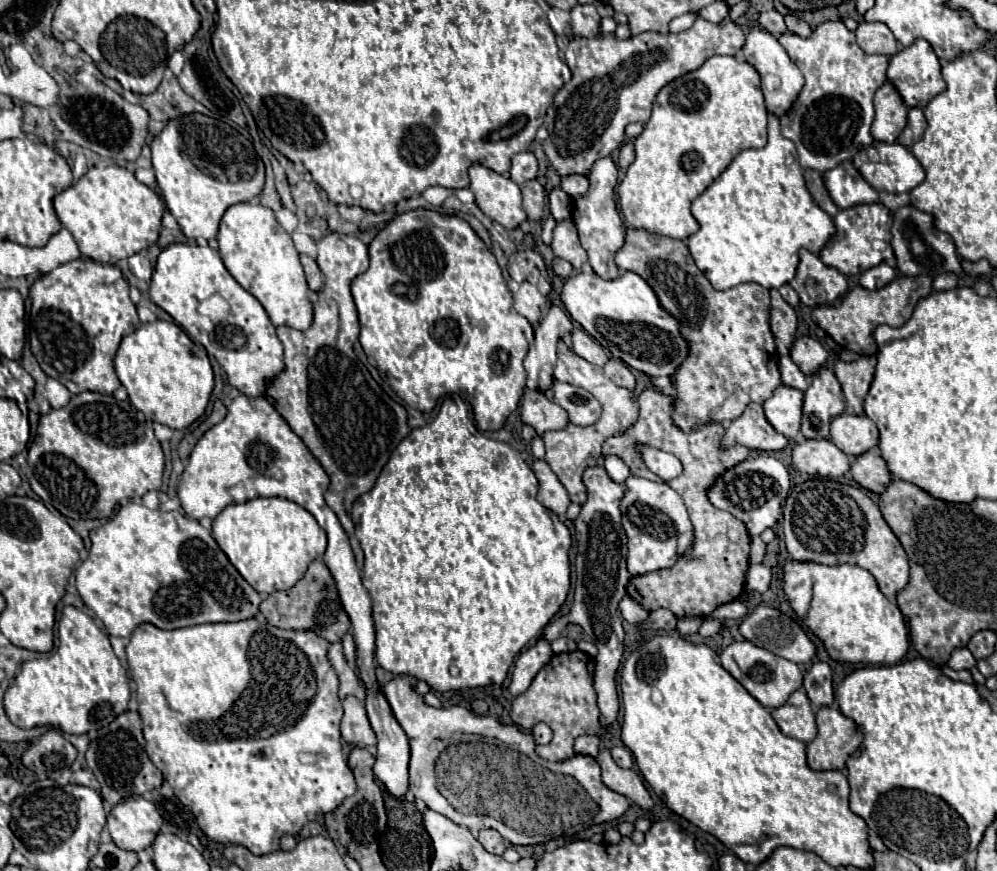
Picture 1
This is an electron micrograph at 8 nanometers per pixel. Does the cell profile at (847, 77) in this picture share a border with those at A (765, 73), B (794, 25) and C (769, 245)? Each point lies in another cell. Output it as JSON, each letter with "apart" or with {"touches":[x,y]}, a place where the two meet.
{"A":{"touches":[800,72]},"B":{"touches":[801,36]},"C":{"touches":[792,142]}}

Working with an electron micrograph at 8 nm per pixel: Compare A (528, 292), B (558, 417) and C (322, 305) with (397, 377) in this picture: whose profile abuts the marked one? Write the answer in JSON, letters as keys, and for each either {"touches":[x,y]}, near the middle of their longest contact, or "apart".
{"A":{"touches":[518,312]},"B":{"touches":[521,397]},"C":{"touches":[352,295]}}

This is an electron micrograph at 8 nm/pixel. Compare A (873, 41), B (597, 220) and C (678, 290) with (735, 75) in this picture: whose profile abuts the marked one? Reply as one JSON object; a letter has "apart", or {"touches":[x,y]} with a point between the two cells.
{"A":"apart","B":{"touches":[617,202]},"C":{"touches":[655,233]}}

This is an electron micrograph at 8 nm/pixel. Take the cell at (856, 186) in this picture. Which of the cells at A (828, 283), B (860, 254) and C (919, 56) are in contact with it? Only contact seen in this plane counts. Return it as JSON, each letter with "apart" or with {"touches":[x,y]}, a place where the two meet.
{"A":"apart","B":{"touches":[859,204]},"C":"apart"}

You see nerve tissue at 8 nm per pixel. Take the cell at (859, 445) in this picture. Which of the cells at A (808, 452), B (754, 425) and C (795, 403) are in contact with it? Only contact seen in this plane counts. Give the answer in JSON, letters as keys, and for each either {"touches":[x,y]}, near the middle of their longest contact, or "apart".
{"A":{"touches":[839,448]},"B":"apart","C":"apart"}

